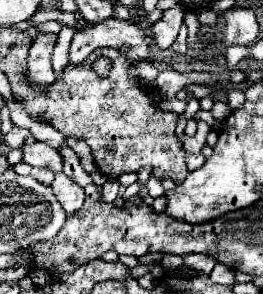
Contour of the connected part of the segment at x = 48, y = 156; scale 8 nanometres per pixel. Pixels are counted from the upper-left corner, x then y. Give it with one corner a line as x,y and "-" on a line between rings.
36,141
34,145
22,145
20,151
22,151
22,161
32,165
32,167
44,167
44,169
50,169
54,173
62,171
60,153
46,143

